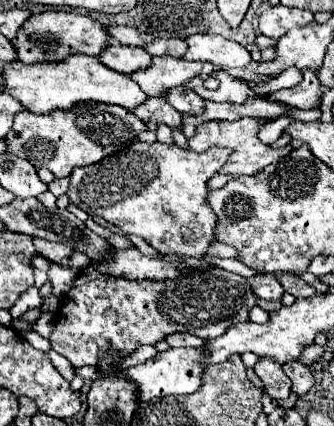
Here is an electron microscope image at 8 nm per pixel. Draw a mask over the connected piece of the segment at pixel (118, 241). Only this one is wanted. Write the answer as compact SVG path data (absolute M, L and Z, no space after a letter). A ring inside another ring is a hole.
M90 218L86 220L86 226L88 226L88 228L92 228L92 232L100 234L102 238L106 238L106 240L108 240L108 242L110 242L114 248L118 248L118 250L126 250L128 246L130 246L130 248L134 246L134 244L132 244L132 242L130 242L126 236L120 236L120 234L112 234L108 228L102 228L102 226L98 226L98 224L96 224L94 220L90 220Z

